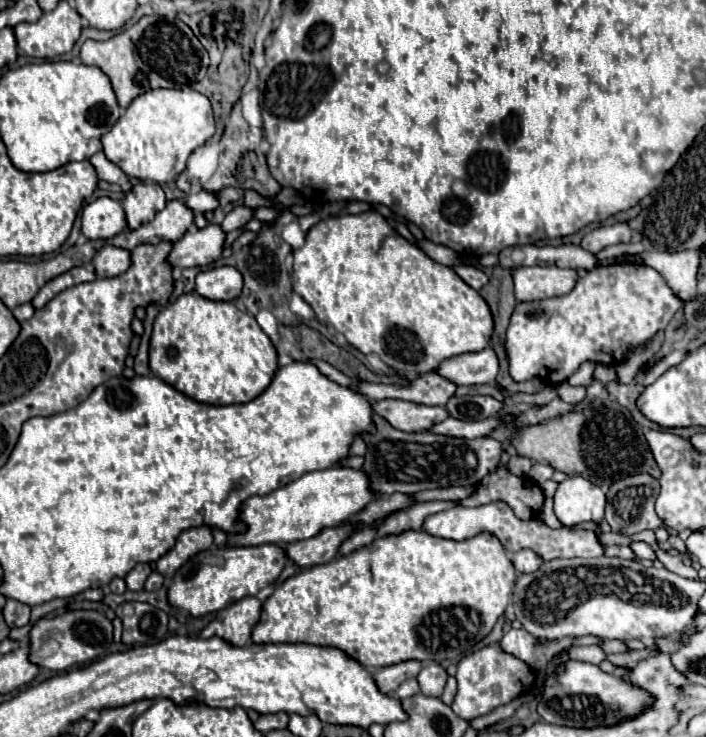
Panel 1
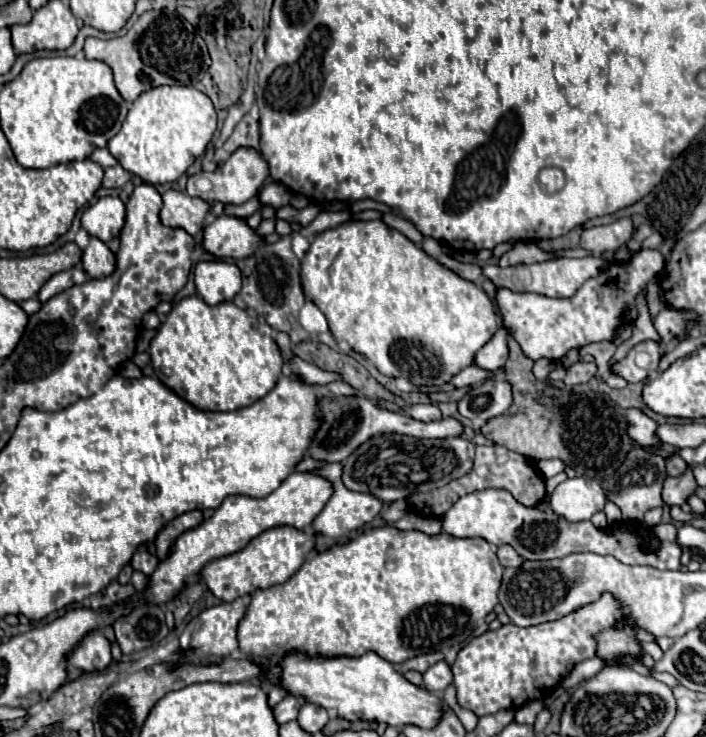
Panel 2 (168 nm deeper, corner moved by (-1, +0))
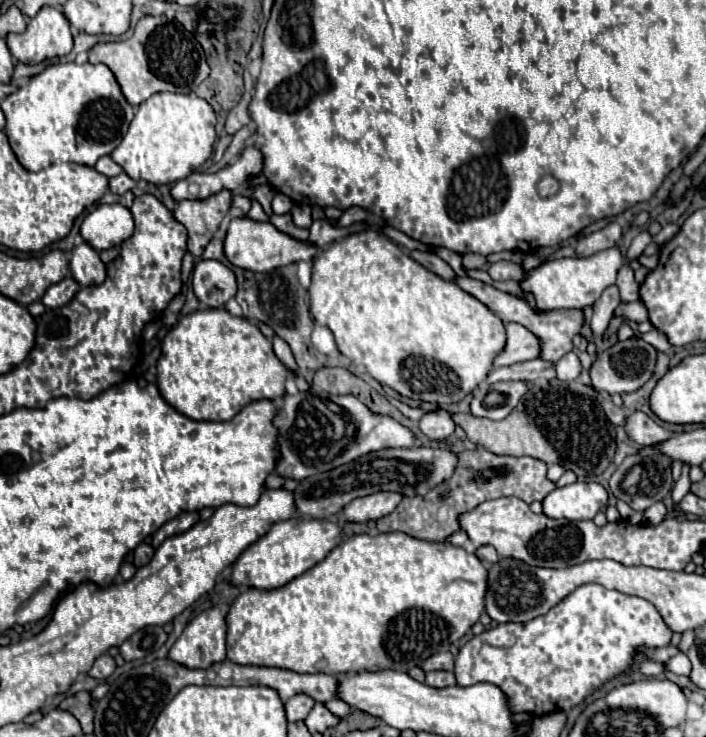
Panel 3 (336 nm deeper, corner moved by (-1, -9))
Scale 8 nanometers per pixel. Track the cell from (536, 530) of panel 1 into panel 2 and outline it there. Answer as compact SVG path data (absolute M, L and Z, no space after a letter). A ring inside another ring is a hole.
M484 489L458 499L452 505L452 509L446 515L442 515L442 533L448 533L452 537L482 537L492 545L512 545L524 559L556 559L572 553L598 553L598 555L612 555L626 565L652 565L656 569L676 571L680 569L680 553L682 553L680 547L674 543L676 527L672 523L656 525L652 529L652 537L660 541L660 547L646 551L644 549L646 535L642 535L642 545L640 545L640 535L632 525L620 523L618 529L602 531L594 527L590 521L568 523L560 515L546 513L538 507L520 505L504 489Z

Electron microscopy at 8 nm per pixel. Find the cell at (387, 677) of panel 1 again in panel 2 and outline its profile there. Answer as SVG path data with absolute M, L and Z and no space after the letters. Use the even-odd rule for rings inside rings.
M428 653L428 655L418 655L418 657L412 657L408 659L404 665L402 665L402 673L406 671L418 671L418 673L424 673L430 665L438 663L442 659L442 653Z

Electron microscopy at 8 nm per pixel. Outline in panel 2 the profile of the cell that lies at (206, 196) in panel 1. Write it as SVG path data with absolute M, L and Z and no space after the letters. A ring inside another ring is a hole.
M238 149L224 165L220 165L220 169L212 171L212 173L202 171L198 175L192 175L188 179L188 195L200 197L208 203L220 201L220 203L242 205L258 193L258 189L260 189L262 181L266 179L266 175L268 175L268 165L254 149Z

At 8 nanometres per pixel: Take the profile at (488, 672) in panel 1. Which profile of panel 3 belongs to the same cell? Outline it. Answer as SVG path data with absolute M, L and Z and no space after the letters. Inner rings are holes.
M586 584L570 592L542 618L534 618L528 624L498 624L474 636L460 648L454 674L460 686L472 686L478 682L500 686L510 698L512 712L526 712L532 716L542 716L556 710L568 712L614 676L630 674L632 668L638 668L646 660L646 650L668 646L670 638L672 630L666 626L666 622L662 622L662 616L652 602L638 596L622 594L618 590L608 590L600 584Z

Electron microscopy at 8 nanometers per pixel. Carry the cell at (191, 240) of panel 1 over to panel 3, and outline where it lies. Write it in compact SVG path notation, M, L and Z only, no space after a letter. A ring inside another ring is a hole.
M238 216L230 220L226 242L224 242L224 252L228 260L238 268L252 270L252 272L268 272L278 266L288 266L300 260L312 260L316 254L316 246L310 244L308 240L296 240L290 234L280 232L270 222L256 222L248 216Z

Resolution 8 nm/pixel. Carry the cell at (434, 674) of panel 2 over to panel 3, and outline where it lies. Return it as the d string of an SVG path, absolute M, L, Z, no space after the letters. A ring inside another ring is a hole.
M428 672L426 674L426 684L434 686L434 688L444 688L444 686L454 686L456 684L456 676L454 672Z

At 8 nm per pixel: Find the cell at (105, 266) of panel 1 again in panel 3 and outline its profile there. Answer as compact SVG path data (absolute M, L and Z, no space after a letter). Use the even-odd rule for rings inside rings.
M80 244L70 254L70 272L80 286L102 284L106 280L106 268L98 252L90 244Z

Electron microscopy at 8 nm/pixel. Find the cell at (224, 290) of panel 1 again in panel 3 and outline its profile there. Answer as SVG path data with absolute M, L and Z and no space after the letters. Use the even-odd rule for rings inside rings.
M200 260L192 272L192 286L204 306L222 308L236 294L236 276L218 260Z

